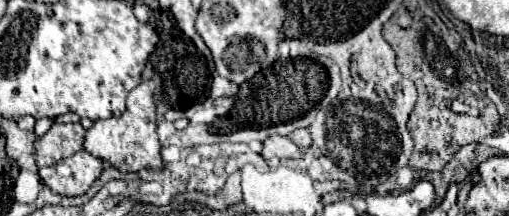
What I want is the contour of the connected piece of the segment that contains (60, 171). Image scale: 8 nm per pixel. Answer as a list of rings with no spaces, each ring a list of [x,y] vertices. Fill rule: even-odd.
[[[81,149],[73,157],[63,159],[53,167],[39,169],[39,177],[53,193],[75,197],[87,193],[87,189],[101,175],[101,171],[103,161]]]

